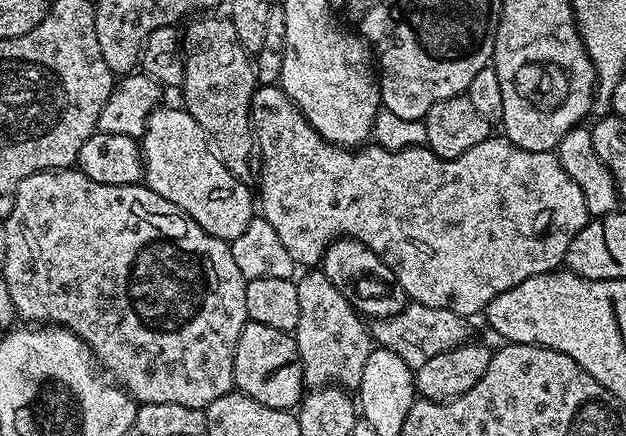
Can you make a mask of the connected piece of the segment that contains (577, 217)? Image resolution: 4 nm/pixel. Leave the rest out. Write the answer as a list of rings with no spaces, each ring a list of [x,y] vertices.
[[[261,85],[253,93],[253,100],[251,101],[251,113],[249,114],[251,121],[253,122],[253,138],[255,140],[256,150],[259,152],[259,163],[261,159],[261,195],[259,191],[259,215],[265,218],[271,223],[273,229],[275,229],[276,236],[283,241],[283,246],[290,253],[294,262],[305,269],[313,269],[320,264],[321,260],[325,258],[327,252],[332,248],[333,244],[339,239],[358,239],[367,249],[371,249],[380,259],[387,265],[387,269],[391,269],[391,273],[395,273],[395,277],[399,281],[399,285],[403,285],[406,296],[412,302],[422,303],[428,307],[434,307],[435,309],[451,309],[455,313],[464,315],[466,317],[473,317],[473,314],[484,312],[485,308],[489,306],[489,303],[496,295],[503,293],[507,289],[511,289],[515,285],[519,285],[523,281],[527,281],[527,277],[535,277],[536,275],[542,275],[548,271],[556,271],[565,262],[565,254],[567,249],[571,245],[571,241],[575,241],[575,237],[579,233],[579,229],[583,229],[589,224],[591,218],[589,210],[587,209],[587,201],[583,201],[583,189],[579,189],[579,185],[575,185],[575,181],[571,181],[571,177],[567,175],[563,169],[563,165],[557,160],[556,154],[553,151],[528,151],[522,147],[516,147],[514,143],[509,142],[504,137],[490,137],[484,139],[479,145],[475,145],[475,149],[467,149],[467,153],[463,153],[458,159],[440,159],[434,151],[429,150],[428,146],[422,145],[419,147],[405,147],[401,151],[392,151],[386,147],[379,147],[376,145],[362,145],[356,149],[350,149],[348,147],[338,147],[335,143],[329,143],[323,136],[316,131],[316,129],[310,125],[303,117],[303,113],[298,109],[295,104],[289,100],[287,93],[282,91],[280,86],[277,85]]]

